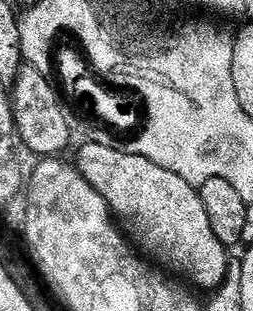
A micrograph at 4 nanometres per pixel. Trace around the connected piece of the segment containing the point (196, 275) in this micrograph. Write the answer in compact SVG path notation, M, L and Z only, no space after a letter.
M84 140L82 144L79 154L73 157L74 164L79 174L90 183L91 189L97 191L101 199L105 199L112 218L129 238L130 244L140 254L150 258L160 270L190 283L196 290L214 291L219 288L226 277L229 249L221 243L221 239L217 239L217 235L213 235L213 226L209 223L209 215L205 215L198 188L185 183L181 175L173 175L173 171L165 171L165 167L157 167L157 163L136 153L117 151L89 140Z

